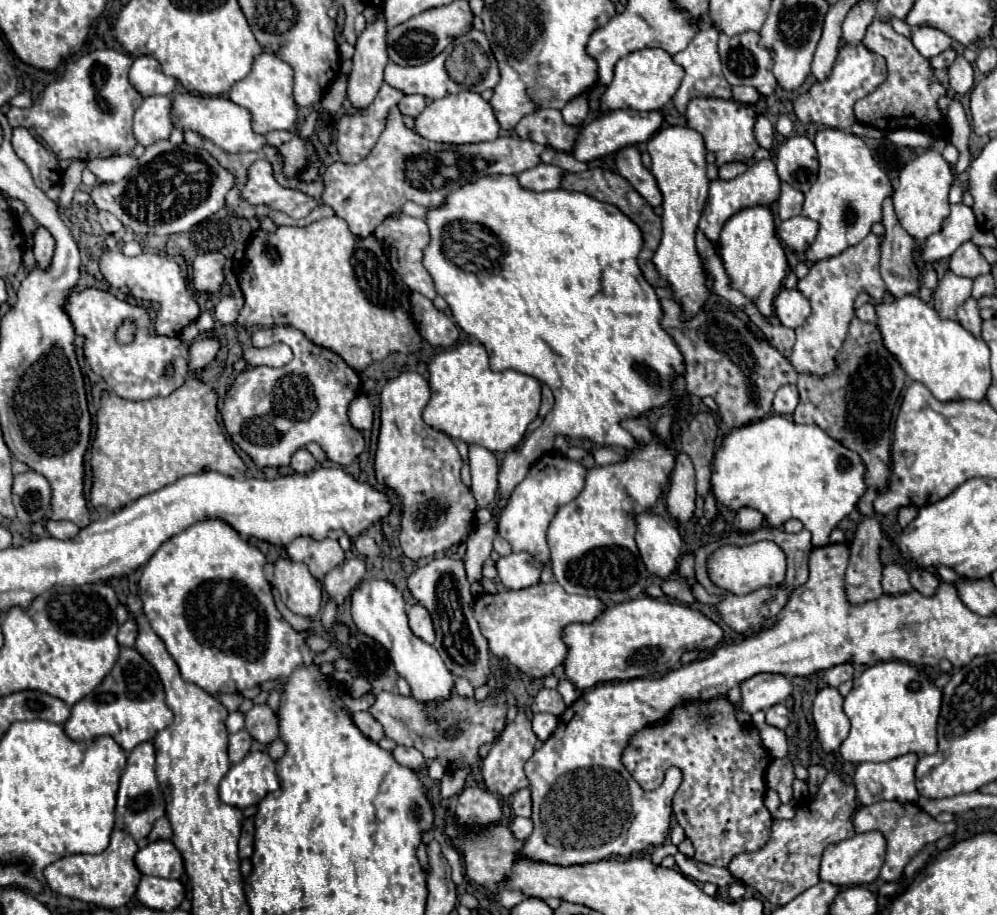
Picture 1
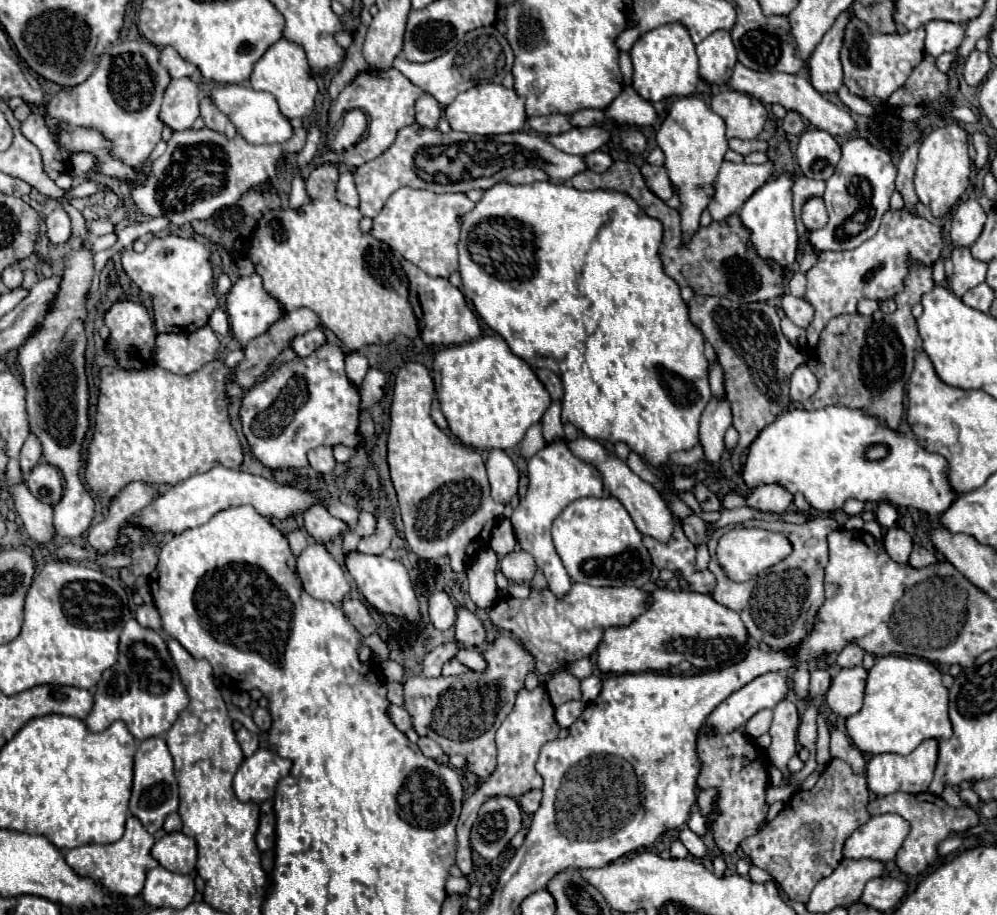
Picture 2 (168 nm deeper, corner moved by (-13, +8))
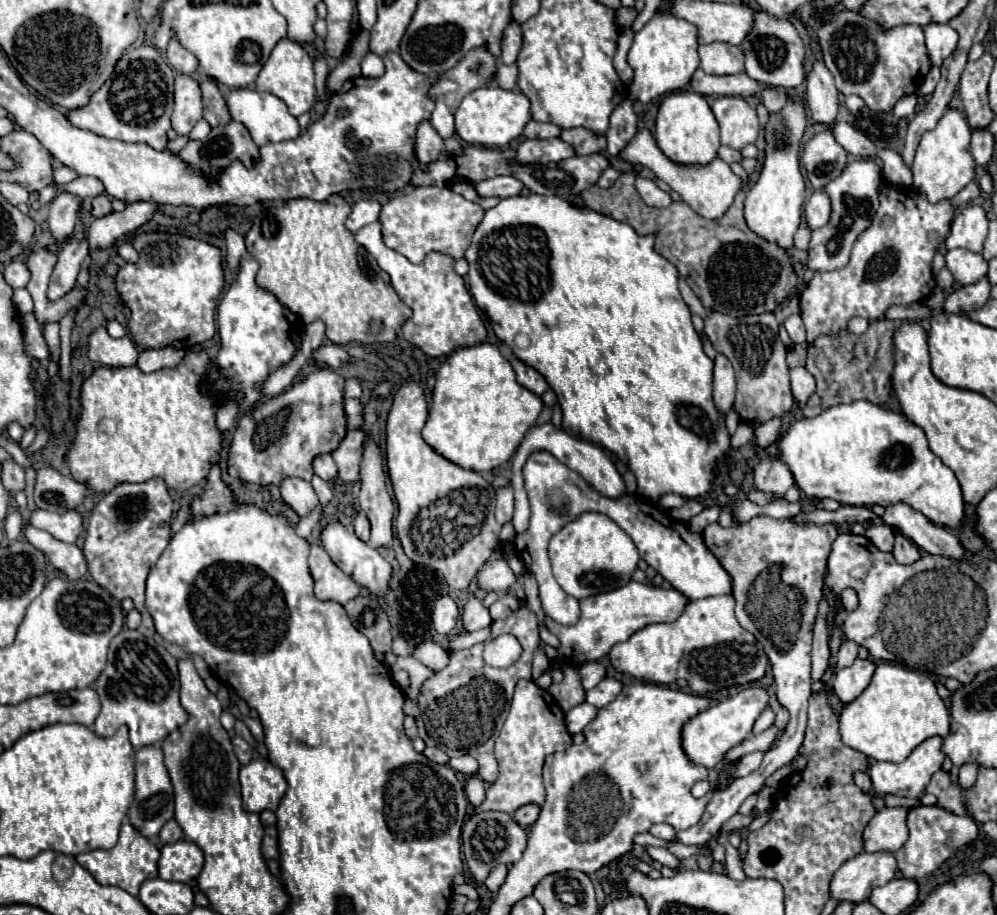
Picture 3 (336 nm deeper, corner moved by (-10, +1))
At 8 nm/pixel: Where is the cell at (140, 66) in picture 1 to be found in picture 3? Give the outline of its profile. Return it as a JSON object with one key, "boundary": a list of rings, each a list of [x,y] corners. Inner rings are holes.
{"boundary":[[[172,38],[170,44],[168,44],[166,58],[168,58],[168,64],[170,64],[174,70],[182,72],[182,74],[194,74],[196,68],[198,68],[196,56],[190,54],[188,50],[184,50],[184,48],[180,46],[180,42],[174,40],[174,38]]]}

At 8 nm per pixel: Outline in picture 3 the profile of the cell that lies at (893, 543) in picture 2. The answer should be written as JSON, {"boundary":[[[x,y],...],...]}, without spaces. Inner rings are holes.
{"boundary":[[[872,524],[866,530],[866,538],[870,538],[872,544],[882,552],[892,552],[894,548],[894,530],[886,524]]]}

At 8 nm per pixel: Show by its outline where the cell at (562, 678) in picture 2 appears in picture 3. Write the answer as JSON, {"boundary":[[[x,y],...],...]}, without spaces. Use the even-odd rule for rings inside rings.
{"boundary":[[[564,666],[562,674],[564,674],[564,680],[560,684],[552,684],[548,688],[548,692],[556,698],[560,708],[564,712],[568,712],[570,708],[574,708],[574,706],[584,702],[584,688],[580,684],[580,672],[576,668]]]}

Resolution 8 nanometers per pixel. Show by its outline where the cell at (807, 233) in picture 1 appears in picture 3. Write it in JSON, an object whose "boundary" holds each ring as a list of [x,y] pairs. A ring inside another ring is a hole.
{"boundary":[[[816,190],[808,202],[804,204],[804,216],[810,230],[822,228],[822,224],[828,224],[830,220],[830,198],[824,190]]]}

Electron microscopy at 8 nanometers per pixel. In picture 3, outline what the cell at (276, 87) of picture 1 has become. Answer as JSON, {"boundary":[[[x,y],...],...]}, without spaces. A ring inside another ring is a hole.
{"boundary":[[[282,38],[276,44],[276,48],[272,50],[266,64],[262,66],[260,74],[256,76],[254,86],[256,86],[258,92],[270,92],[270,94],[278,96],[288,106],[288,112],[292,116],[300,116],[300,114],[308,112],[312,108],[314,94],[316,94],[312,58],[310,58],[308,50],[302,44],[296,44],[296,42],[288,40],[288,38]]]}

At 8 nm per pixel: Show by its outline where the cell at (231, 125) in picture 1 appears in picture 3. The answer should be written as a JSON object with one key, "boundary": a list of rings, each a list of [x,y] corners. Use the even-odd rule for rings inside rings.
{"boundary":[[[240,88],[240,90],[232,90],[228,96],[226,96],[226,104],[228,104],[228,110],[230,110],[230,116],[244,124],[254,140],[254,144],[260,148],[262,144],[268,144],[268,142],[284,142],[284,140],[294,140],[298,138],[300,134],[300,126],[296,122],[296,118],[288,112],[286,104],[276,98],[274,94],[258,94],[256,90],[252,88]]]}

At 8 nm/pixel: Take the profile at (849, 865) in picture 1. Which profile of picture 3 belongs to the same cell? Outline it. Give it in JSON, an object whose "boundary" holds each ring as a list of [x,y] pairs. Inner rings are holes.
{"boundary":[[[882,808],[864,830],[864,852],[896,852],[908,840],[906,808]]]}

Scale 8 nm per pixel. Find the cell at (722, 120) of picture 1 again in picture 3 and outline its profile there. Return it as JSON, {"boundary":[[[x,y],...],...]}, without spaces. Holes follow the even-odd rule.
{"boundary":[[[720,96],[712,104],[712,112],[714,112],[714,116],[716,116],[718,124],[720,124],[720,142],[724,146],[742,150],[746,144],[756,142],[758,130],[760,130],[760,122],[758,122],[756,110],[744,98],[740,98],[740,96]]]}

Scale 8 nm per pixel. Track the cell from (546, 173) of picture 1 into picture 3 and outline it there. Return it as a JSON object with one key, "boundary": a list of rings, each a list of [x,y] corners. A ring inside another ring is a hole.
{"boundary":[[[496,176],[496,178],[476,184],[476,190],[480,196],[508,198],[508,196],[518,196],[524,190],[524,184],[516,180],[514,176]]]}

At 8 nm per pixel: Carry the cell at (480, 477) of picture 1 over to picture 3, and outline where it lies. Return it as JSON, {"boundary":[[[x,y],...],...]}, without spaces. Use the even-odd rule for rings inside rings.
{"boundary":[[[506,484],[496,490],[496,520],[500,524],[508,522],[514,514],[514,492],[512,484]]]}

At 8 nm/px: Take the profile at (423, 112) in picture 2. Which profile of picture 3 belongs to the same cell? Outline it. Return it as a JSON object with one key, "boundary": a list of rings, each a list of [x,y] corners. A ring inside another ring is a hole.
{"boundary":[[[422,120],[422,124],[416,130],[416,156],[422,166],[442,158],[446,154],[446,148],[442,144],[442,138],[438,136],[436,128],[430,124],[430,120]]]}

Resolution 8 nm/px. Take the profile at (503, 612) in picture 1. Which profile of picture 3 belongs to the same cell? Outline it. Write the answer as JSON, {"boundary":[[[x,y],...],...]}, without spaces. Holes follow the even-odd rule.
{"boundary":[[[632,580],[618,590],[582,598],[580,600],[580,618],[572,626],[554,624],[554,620],[550,620],[550,616],[546,616],[544,622],[546,622],[548,630],[554,636],[558,636],[560,646],[554,648],[554,646],[544,644],[544,652],[550,662],[562,660],[562,664],[566,664],[566,666],[582,666],[584,662],[602,660],[614,644],[626,642],[636,630],[640,630],[648,624],[654,624],[654,622],[676,620],[682,614],[686,602],[688,600],[674,588],[668,590],[668,588],[658,588],[658,586],[646,586],[646,584]]]}

